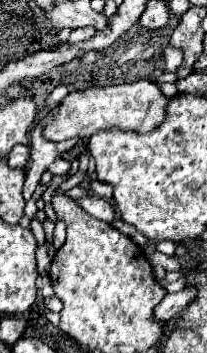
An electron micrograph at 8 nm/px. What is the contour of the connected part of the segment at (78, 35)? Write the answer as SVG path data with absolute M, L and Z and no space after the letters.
M85 27L85 29L73 29L71 35L69 35L69 39L67 39L67 43L69 43L69 45L81 43L81 41L85 41L85 39L91 39L93 33L95 33L95 31L93 31L91 27L89 27L89 29L87 29L87 27Z

